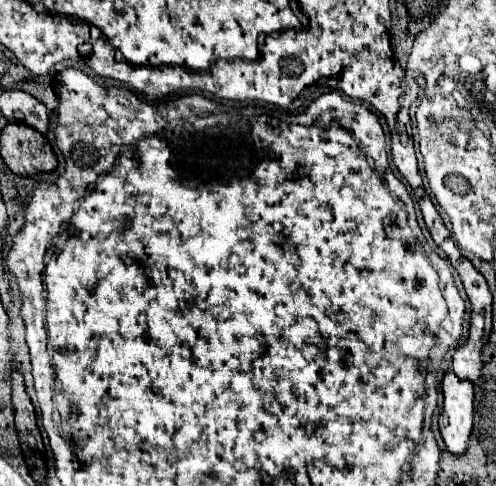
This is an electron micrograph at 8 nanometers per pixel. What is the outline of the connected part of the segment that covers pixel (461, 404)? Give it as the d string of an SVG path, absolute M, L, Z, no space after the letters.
M452 371L442 381L444 411L440 413L440 431L446 449L454 455L464 455L470 445L474 425L474 387L470 381L460 381Z

